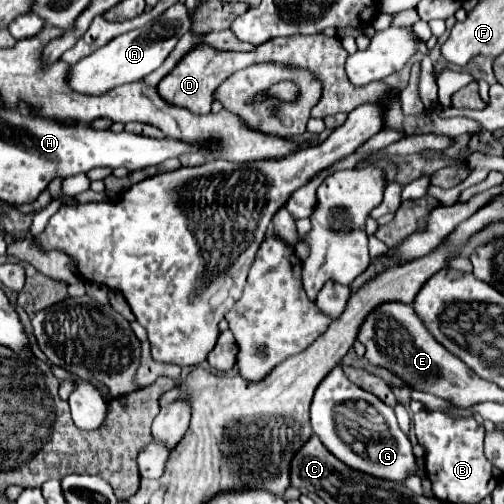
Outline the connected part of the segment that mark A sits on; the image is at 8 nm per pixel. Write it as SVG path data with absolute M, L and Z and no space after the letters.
M183 4L171 6L167 12L163 12L153 22L145 24L143 28L131 30L127 34L121 34L113 38L109 44L93 52L91 56L79 60L69 70L69 86L81 94L105 94L105 90L113 90L113 86L121 86L125 82L137 82L143 76L157 70L167 54L175 48L177 40L189 32L191 16L189 10Z

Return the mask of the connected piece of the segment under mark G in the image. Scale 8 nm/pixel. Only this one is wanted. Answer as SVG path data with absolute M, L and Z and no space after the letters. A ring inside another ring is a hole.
M341 364L335 366L331 374L325 376L325 382L321 382L321 386L317 386L315 390L311 402L311 426L313 432L321 438L323 446L353 470L363 470L363 474L373 474L375 478L385 478L389 482L401 482L401 484L411 474L419 476L419 464L411 452L411 442L397 426L395 412L389 406L385 406L379 398L347 380L345 374L341 372ZM351 402L361 402L361 406L351 406ZM343 426L375 426L375 428L371 438L361 436L357 444L349 446L347 442L343 442Z

